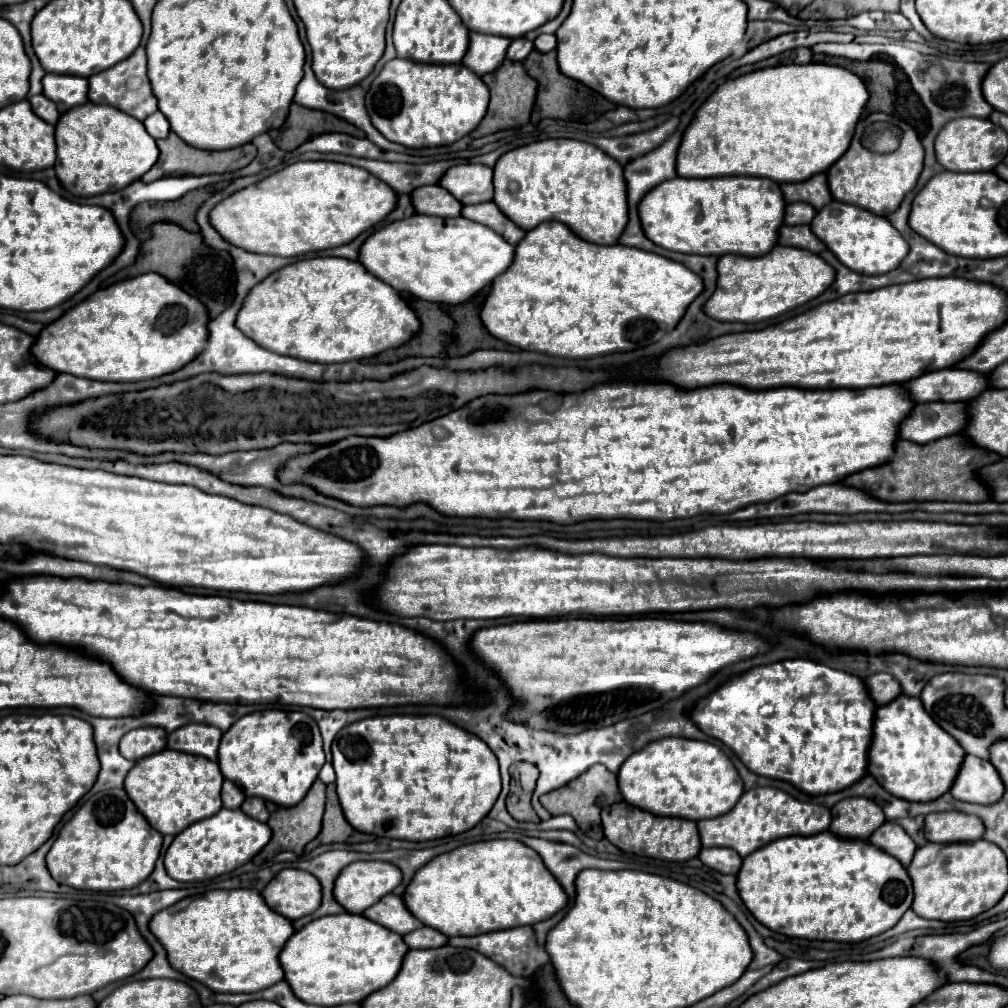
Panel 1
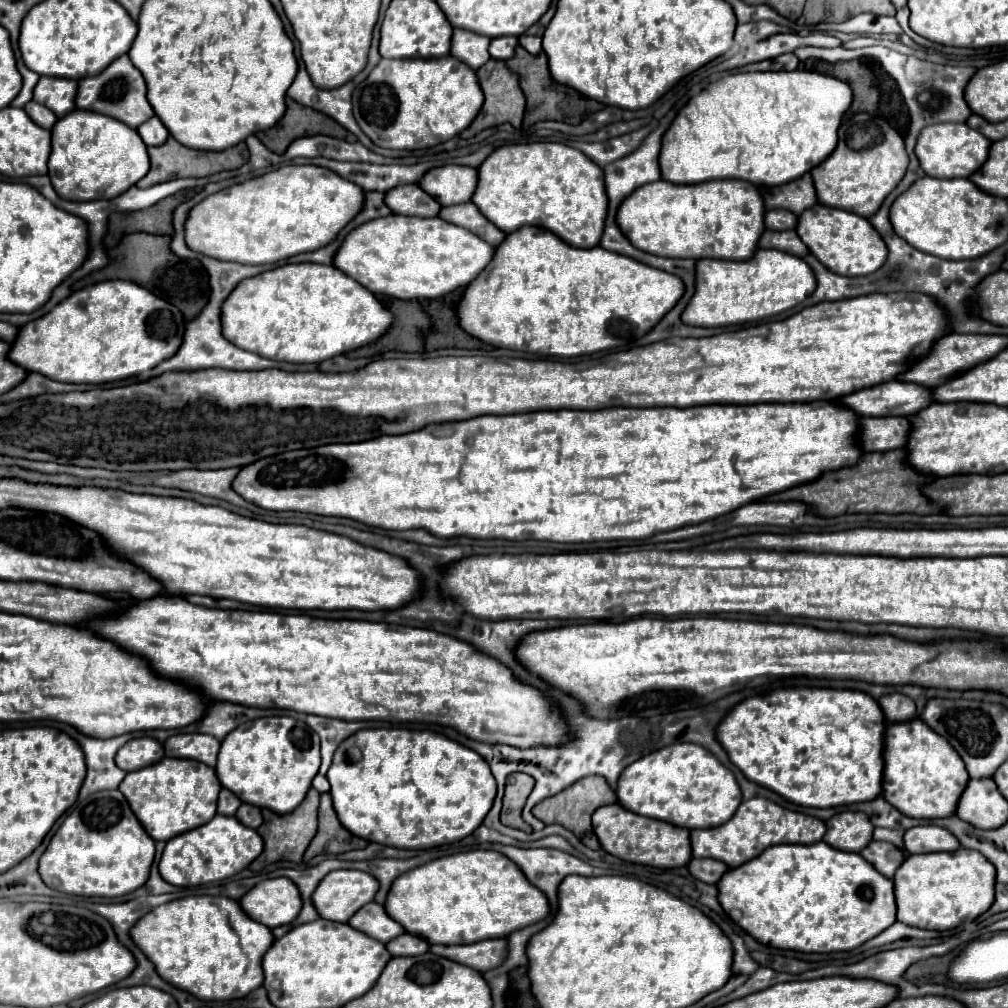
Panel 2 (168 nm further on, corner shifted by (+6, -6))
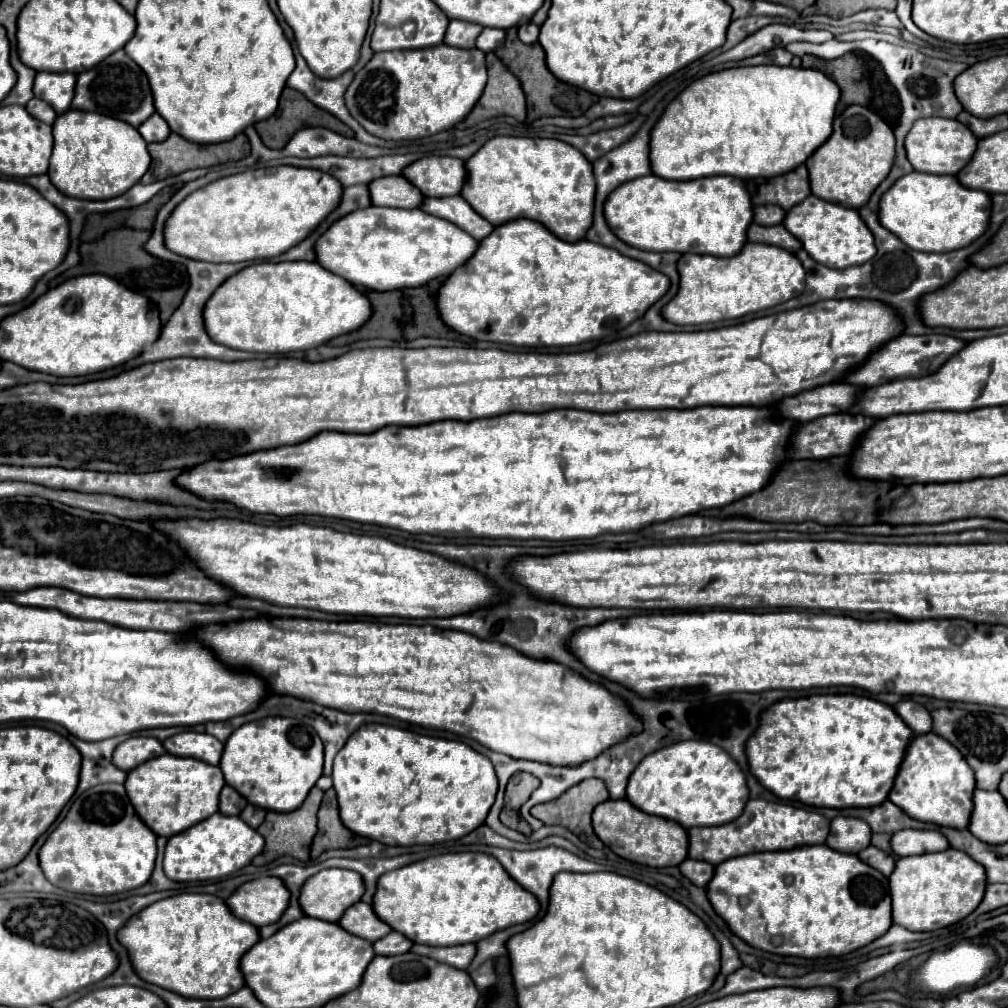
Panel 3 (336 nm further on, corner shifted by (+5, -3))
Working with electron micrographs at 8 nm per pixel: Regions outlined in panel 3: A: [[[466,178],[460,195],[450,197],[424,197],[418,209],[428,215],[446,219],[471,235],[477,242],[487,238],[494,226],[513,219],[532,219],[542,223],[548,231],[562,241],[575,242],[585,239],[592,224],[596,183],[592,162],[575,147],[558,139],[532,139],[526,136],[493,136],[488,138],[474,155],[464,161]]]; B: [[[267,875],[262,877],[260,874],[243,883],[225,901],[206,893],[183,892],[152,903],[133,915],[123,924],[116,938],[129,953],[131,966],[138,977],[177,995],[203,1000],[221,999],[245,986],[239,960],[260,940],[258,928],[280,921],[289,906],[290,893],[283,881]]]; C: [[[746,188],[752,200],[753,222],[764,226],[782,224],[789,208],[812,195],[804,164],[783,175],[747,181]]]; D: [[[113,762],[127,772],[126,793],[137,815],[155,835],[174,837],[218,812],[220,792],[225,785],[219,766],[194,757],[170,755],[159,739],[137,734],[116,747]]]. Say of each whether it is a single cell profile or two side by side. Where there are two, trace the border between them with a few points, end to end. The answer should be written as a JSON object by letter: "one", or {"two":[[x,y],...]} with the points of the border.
{"A":{"two":[[460,194],[476,211],[493,226]]},"B":{"two":[[225,901],[226,906],[238,918],[250,922],[257,928]]},"C":{"two":[[753,206],[767,203],[778,204],[785,211]]},"D":{"two":[[165,752],[139,763],[127,772]]}}

